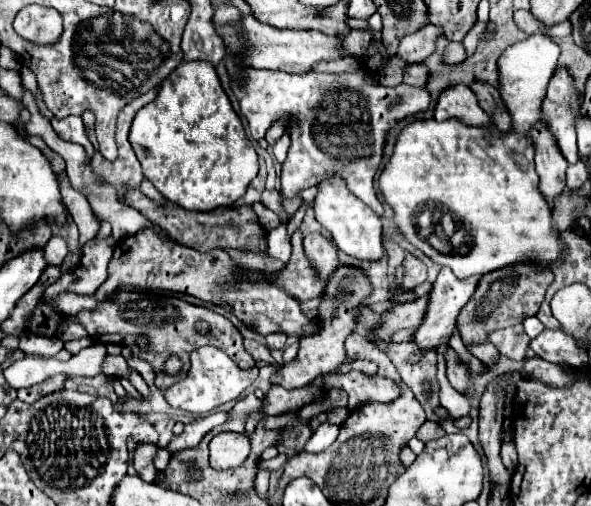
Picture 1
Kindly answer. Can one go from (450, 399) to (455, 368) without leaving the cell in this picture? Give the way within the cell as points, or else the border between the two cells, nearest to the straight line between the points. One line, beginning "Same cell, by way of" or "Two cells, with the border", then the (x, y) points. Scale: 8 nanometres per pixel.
Two cells, with the border (449, 347), (444, 352), (446, 376), (452, 388), (463, 393)

